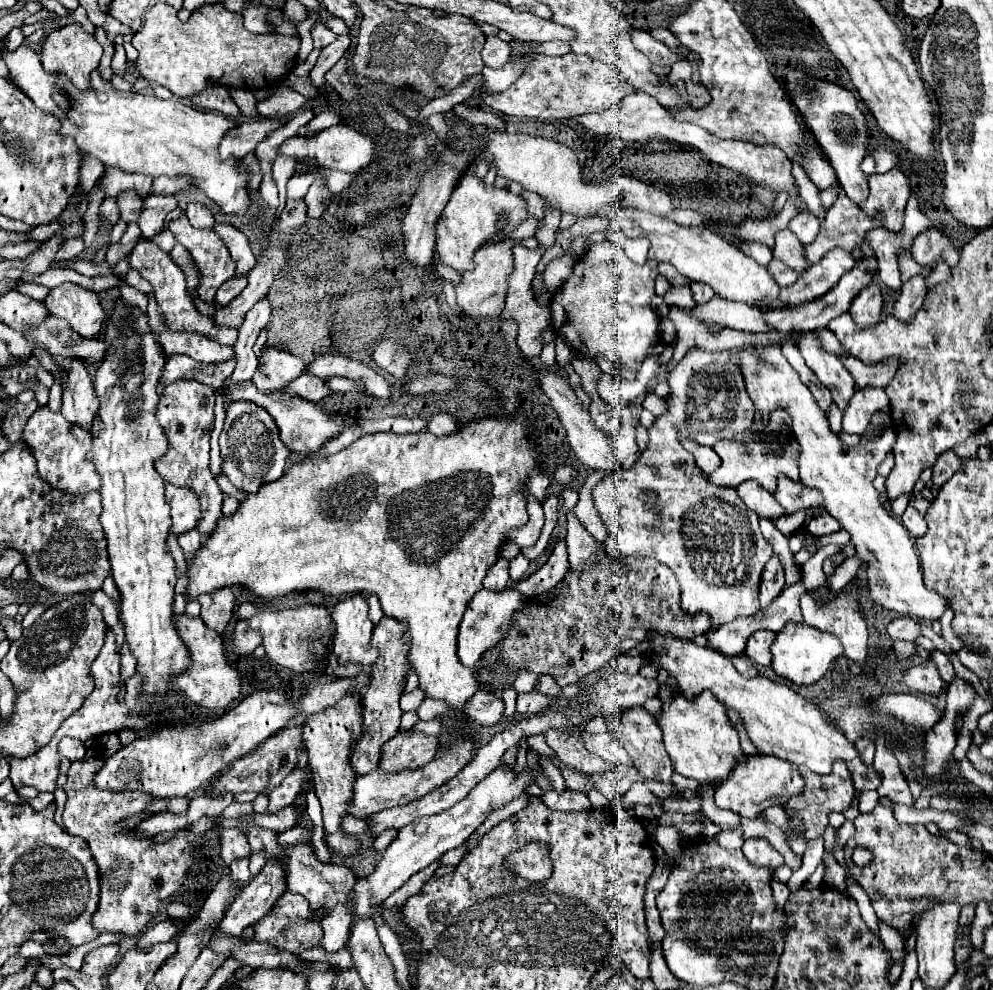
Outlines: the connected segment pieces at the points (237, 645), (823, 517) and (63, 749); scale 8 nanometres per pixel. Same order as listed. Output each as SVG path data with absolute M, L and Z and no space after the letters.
M240 620L236 624L236 630L234 630L234 636L232 636L230 648L236 654L252 654L260 646L260 642L262 642L260 636L262 636L260 632L252 630L250 626L246 626L244 620Z
M820 512L818 516L810 518L810 522L806 524L806 528L808 528L808 532L810 532L812 536L818 538L818 536L826 536L826 534L838 532L838 522L836 522L830 514Z
M64 737L58 744L58 753L61 758L70 761L81 760L85 754L85 746L82 742Z

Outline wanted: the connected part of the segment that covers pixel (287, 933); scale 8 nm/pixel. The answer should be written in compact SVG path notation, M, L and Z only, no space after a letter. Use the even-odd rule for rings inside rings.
M286 892L286 896L282 896L282 904L278 904L266 920L254 924L254 940L272 944L292 954L318 946L318 936L322 932L320 924L310 924L310 920L306 920L306 912L310 912L306 900L298 894Z

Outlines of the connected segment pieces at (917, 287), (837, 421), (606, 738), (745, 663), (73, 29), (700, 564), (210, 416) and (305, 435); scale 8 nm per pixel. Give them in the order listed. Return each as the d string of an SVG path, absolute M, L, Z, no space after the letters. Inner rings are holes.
M914 276L910 282L906 282L900 290L900 298L894 304L894 316L908 324L914 314L918 312L918 308L922 306L922 300L926 298L926 278L924 276Z
M832 404L832 406L828 408L826 416L828 416L828 420L830 420L832 430L834 430L836 434L840 434L840 432L842 432L842 412L838 410L838 406L836 406L836 404Z
M604 732L604 734L582 734L582 740L584 740L584 746L592 754L598 754L606 762L610 762L614 766L634 768L632 758L628 756L626 748L610 732Z
M746 655L732 657L732 662L738 672L745 678L752 678L758 675L758 671Z
M68 24L64 28L60 28L58 32L48 34L48 38L44 40L42 46L42 64L44 70L50 74L64 74L74 88L78 90L90 90L90 74L94 70L98 70L100 58L102 58L102 46L98 44L98 40L84 32L84 28L80 24Z
M682 412L674 416L666 414L656 418L650 432L648 450L644 450L638 462L630 470L616 470L606 474L594 488L594 506L608 530L608 540L604 548L612 556L648 556L666 564L678 578L682 588L682 610L688 614L708 612L712 618L712 630L739 616L753 616L760 610L760 580L766 562L772 558L774 550L764 540L758 528L758 514L754 514L734 488L718 488L708 484L708 476L696 466L694 456L686 452L680 444ZM642 488L654 488L660 494L660 516L642 504Z
M184 380L182 384L168 384L158 404L158 422L168 438L168 452L158 460L158 474L176 486L190 488L198 494L202 506L202 520L198 532L206 538L222 516L222 490L210 472L210 434L214 428L214 390L198 384L196 380Z
M226 380L226 384L222 386L222 394L226 398L226 402L234 402L234 400L252 400L258 406L266 408L270 412L270 416L276 420L278 428L280 428L280 436L282 440L288 444L290 450L294 450L294 454L304 456L310 452L320 450L326 442L334 440L336 436L340 436L350 424L352 424L352 416L348 412L328 412L322 406L308 402L300 396L290 396L284 392L276 392L276 394L262 394L258 392L258 388L254 388L252 382L244 382L244 384L232 384L230 380Z

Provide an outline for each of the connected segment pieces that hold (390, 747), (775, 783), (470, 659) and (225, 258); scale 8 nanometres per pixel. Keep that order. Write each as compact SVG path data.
M398 732L398 736L384 744L378 770L392 772L402 768L418 768L434 760L436 752L438 752L436 736Z
M756 754L746 756L746 760L736 768L734 776L716 788L716 806L728 808L744 818L758 818L770 806L784 806L790 798L800 796L804 792L804 778L796 768L788 768L786 760L778 760L774 756Z
M508 588L508 590L504 590L504 592L480 590L480 592L472 598L472 602L470 602L470 606L468 606L468 610L466 610L462 622L460 622L458 650L456 650L458 660L460 660L464 666L472 668L472 666L480 660L482 652L486 652L486 648L492 648L492 646L502 638L502 632L506 632L506 628L508 628L508 624L510 624L512 612L518 612L518 608L522 608L522 604L526 604L526 602L524 602L524 596L522 596L518 590L512 590L512 588Z
M182 214L180 218L176 218L176 220L172 220L172 222L168 224L168 228L170 228L170 232L174 234L174 238L190 252L190 256L194 258L194 262L196 262L196 266L198 266L198 270L200 270L200 288L198 288L198 294L202 296L200 300L212 302L214 296L216 296L216 290L218 290L226 280L230 280L230 278L236 276L236 272L234 272L234 262L230 260L228 248L224 246L222 238L220 238L214 230L198 230L198 228L194 228L194 226L190 226L190 222L188 222L188 218L186 218L184 214Z

